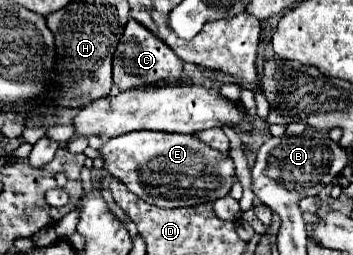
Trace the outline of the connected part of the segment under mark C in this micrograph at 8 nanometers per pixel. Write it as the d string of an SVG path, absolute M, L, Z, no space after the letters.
M130 20L124 28L124 34L120 38L120 44L114 52L114 84L120 90L138 88L144 84L160 84L160 82L172 82L174 78L182 76L182 60L162 42L156 34L150 34L146 26L138 26L138 22Z

